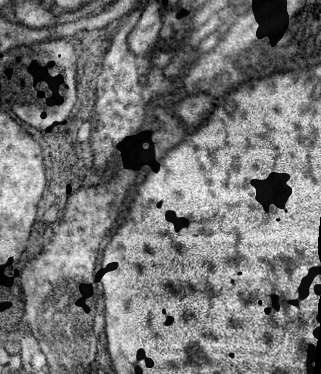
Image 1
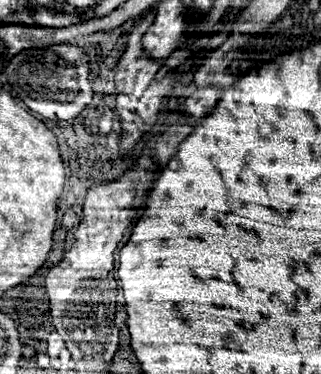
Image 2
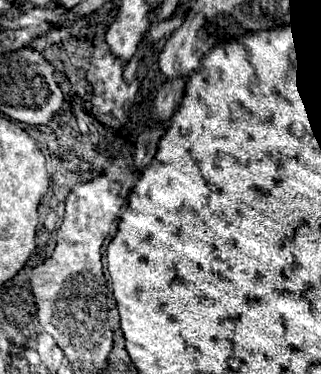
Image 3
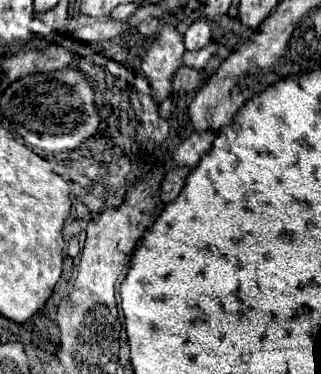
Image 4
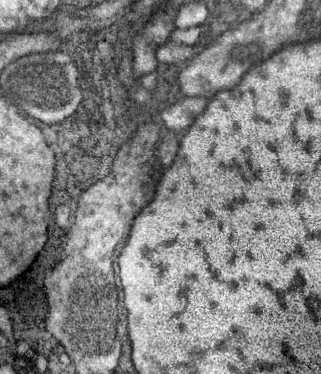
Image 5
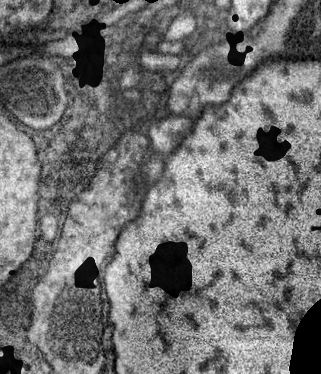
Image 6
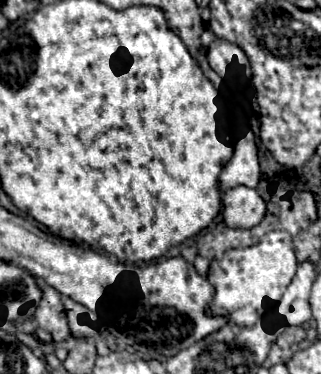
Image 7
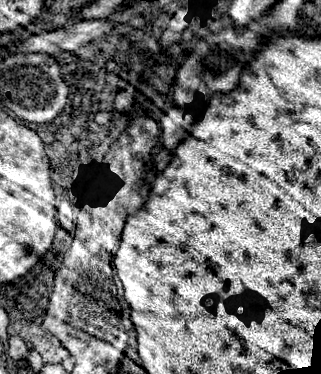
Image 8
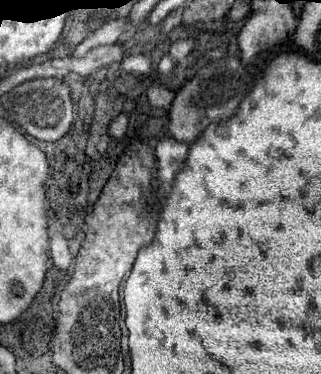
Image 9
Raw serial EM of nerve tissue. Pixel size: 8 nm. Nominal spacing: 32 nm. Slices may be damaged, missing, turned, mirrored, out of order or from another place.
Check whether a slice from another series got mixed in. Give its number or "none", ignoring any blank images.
7

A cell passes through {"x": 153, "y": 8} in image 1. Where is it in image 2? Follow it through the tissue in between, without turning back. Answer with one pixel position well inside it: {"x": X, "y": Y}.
{"x": 167, "y": 33}

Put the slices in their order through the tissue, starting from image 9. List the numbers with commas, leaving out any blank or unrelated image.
9, 8, 6, 5, 4, 3, 2, 1

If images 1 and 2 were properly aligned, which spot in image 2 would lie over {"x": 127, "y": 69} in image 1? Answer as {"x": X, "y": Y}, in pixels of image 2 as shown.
{"x": 146, "y": 67}

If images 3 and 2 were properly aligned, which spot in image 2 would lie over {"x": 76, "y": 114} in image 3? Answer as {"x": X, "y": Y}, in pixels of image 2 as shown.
{"x": 100, "y": 110}

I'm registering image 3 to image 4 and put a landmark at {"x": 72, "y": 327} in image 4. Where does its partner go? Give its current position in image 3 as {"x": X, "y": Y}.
{"x": 50, "y": 292}

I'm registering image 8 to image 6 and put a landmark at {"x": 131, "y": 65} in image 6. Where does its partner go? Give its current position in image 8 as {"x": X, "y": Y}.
{"x": 142, "y": 54}

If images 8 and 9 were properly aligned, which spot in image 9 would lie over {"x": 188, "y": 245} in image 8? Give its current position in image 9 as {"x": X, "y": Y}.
{"x": 186, "y": 277}

